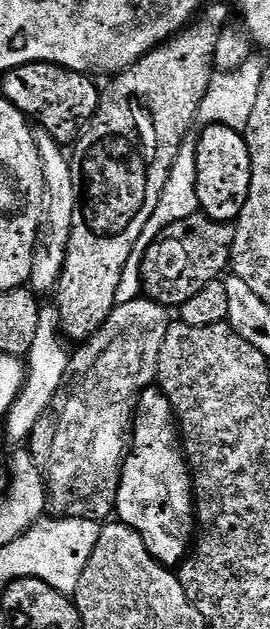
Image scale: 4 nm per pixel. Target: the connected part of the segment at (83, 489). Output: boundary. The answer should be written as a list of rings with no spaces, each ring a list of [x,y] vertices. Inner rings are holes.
[[[149,298],[114,307],[110,317],[102,323],[102,329],[110,338],[108,344],[100,348],[86,368],[72,368],[80,370],[80,376],[72,384],[70,394],[66,394],[68,400],[52,398],[46,411],[50,420],[45,418],[46,432],[42,432],[46,434],[42,436],[44,462],[39,462],[38,468],[44,483],[50,478],[60,482],[60,510],[64,510],[64,518],[103,518],[115,511],[122,466],[132,448],[134,412],[140,394],[157,381],[160,350],[172,323],[169,315],[165,304]],[[54,454],[60,454],[58,466],[62,472],[54,470]]]

